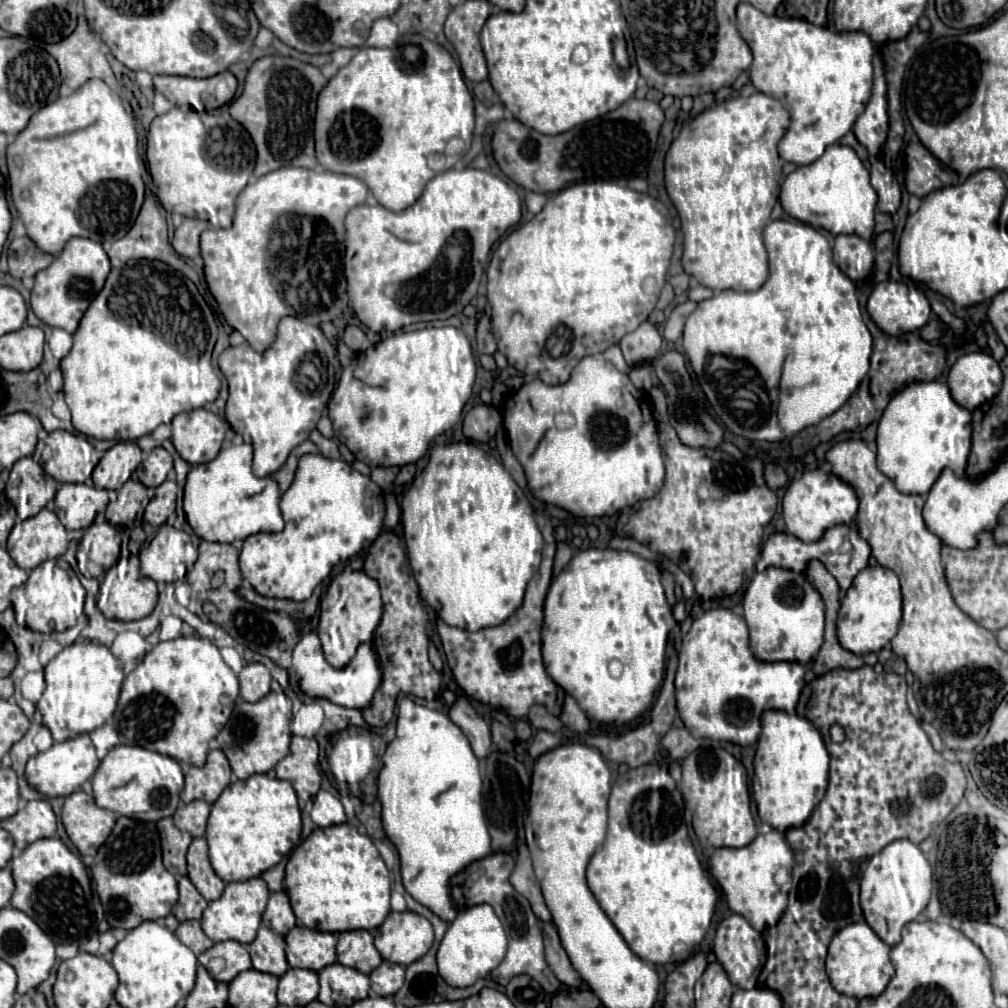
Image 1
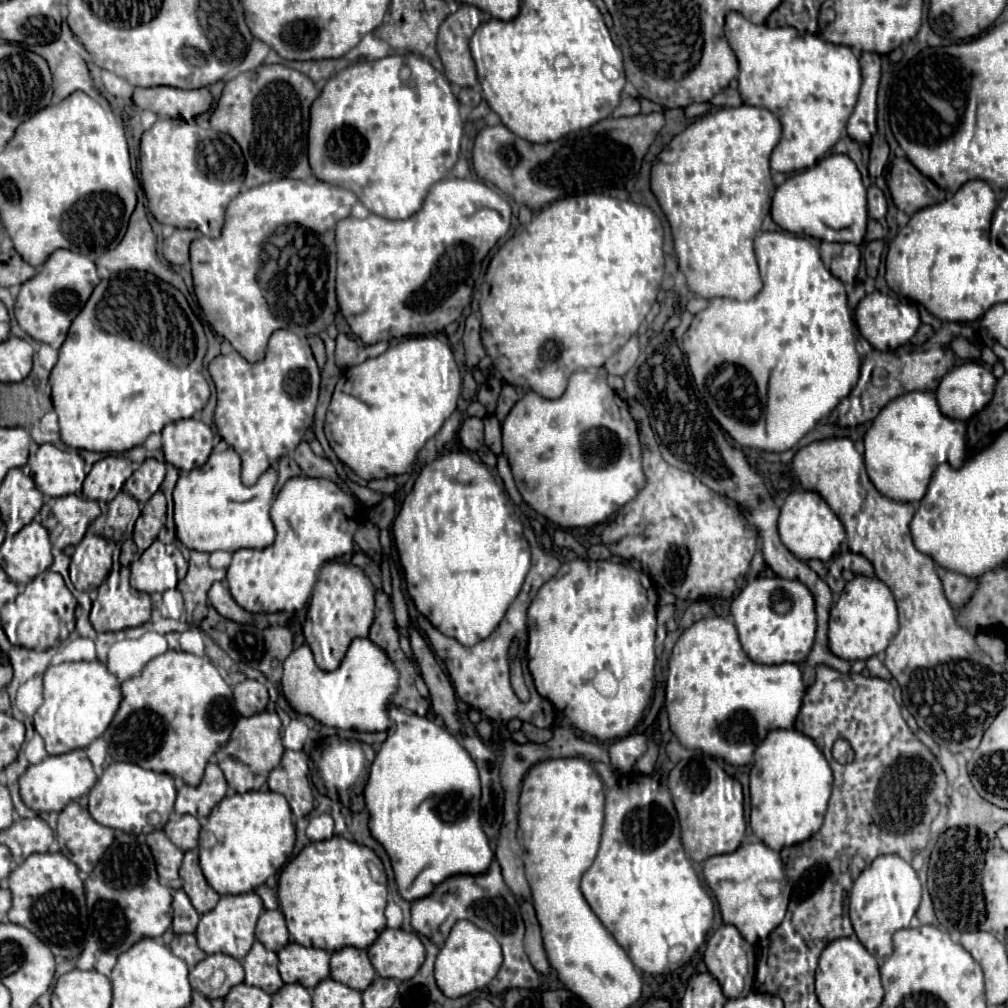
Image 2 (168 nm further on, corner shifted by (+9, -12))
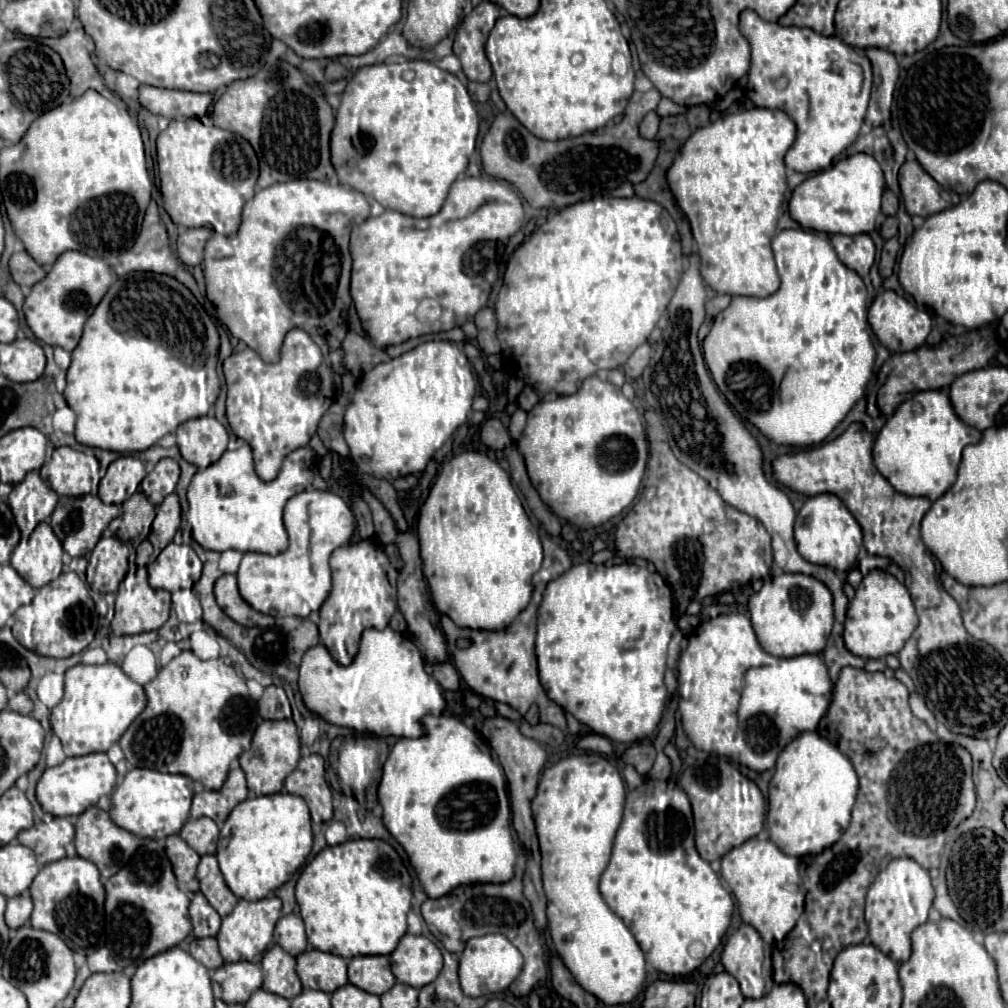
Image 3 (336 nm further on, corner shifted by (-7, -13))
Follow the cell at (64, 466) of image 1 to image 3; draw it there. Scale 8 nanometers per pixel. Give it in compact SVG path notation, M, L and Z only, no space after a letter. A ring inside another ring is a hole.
M60 446L60 448L54 450L52 460L50 460L50 464L48 464L48 482L50 482L52 490L56 490L56 494L60 494L60 496L97 495L99 482L105 475L106 470L104 470L104 474L102 474L100 462L98 462L98 458L92 454L92 450L94 450L94 448L83 447L82 451L80 451L76 448L70 448L70 446Z

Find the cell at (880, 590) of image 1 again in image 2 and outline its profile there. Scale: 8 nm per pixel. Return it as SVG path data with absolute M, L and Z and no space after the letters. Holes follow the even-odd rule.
M856 575L850 583L846 583L838 603L830 611L828 641L830 641L830 651L836 657L846 661L856 661L856 659L866 661L868 657L884 651L890 639L896 635L896 631L898 631L896 601L890 589L880 579Z

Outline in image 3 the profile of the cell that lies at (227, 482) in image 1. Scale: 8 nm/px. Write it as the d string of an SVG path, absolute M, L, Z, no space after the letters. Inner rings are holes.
M242 444L234 452L226 450L218 462L202 472L196 472L188 488L188 524L192 526L194 540L202 548L216 552L284 552L288 548L288 534L282 524L284 504L298 492L306 490L314 479L314 471L306 466L306 454L314 454L314 450L304 446L288 454L278 478L272 482L262 482L256 476L248 444Z

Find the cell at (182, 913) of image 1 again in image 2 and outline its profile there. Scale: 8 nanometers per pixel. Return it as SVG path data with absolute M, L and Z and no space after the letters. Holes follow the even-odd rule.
M178 889L178 891L172 891L172 909L174 909L174 923L172 923L172 929L176 935L182 935L182 933L194 933L196 927L198 927L198 921L200 921L200 915L198 911L192 907L188 895Z

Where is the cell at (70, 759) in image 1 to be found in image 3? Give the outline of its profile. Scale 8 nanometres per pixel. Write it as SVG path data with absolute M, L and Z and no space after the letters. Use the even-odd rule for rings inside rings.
M94 752L78 758L66 758L62 764L46 768L36 786L36 798L44 812L52 816L78 816L86 808L94 806L100 796L112 792L116 784L116 768L106 754Z

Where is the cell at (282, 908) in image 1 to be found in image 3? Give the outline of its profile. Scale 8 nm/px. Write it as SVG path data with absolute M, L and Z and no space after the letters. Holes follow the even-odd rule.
M296 914L282 916L282 918L278 920L278 924L276 924L274 940L276 940L276 944L280 944L288 954L292 954L292 956L302 954L302 952L308 948L302 918L296 916Z

